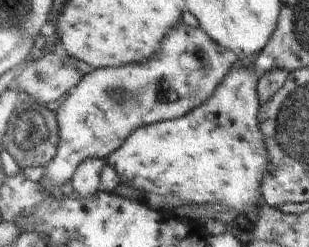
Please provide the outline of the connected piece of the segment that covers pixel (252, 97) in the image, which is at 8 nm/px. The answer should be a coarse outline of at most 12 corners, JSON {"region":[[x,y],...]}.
{"region":[[252,65],[135,129],[107,164],[146,196],[254,217],[269,168]]}

